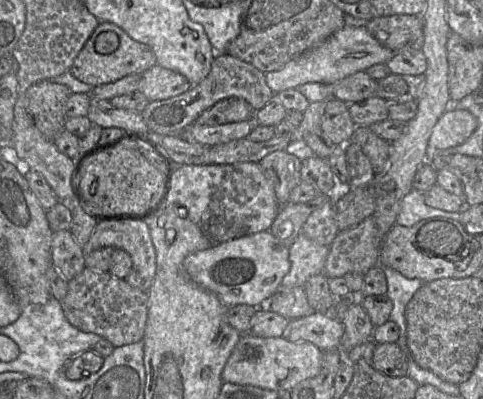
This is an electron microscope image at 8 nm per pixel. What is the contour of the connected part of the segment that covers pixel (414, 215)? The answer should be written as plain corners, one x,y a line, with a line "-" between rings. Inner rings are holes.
413,189
404,197
400,211
396,217
396,223
409,227
421,220
432,217
461,220
461,214
459,212
449,212
428,206
424,201
424,194

